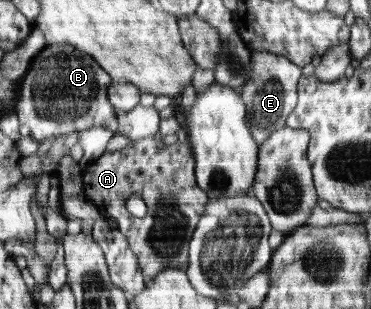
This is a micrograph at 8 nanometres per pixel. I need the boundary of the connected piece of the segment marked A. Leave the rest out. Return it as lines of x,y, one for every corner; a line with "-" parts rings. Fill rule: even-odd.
153,137
141,139
126,149
104,154
95,162
88,164
84,167
82,180
84,185
82,198
93,203
104,215
118,224
118,230
125,235
130,248
137,256
146,284
153,284
154,279
165,269
186,271
189,267
190,241
193,239
198,222
206,212
207,205
212,200
211,196
198,186
196,159
190,143
177,142
175,145
159,146
-
131,195
141,197
147,204
148,213
143,219
127,211
126,201

